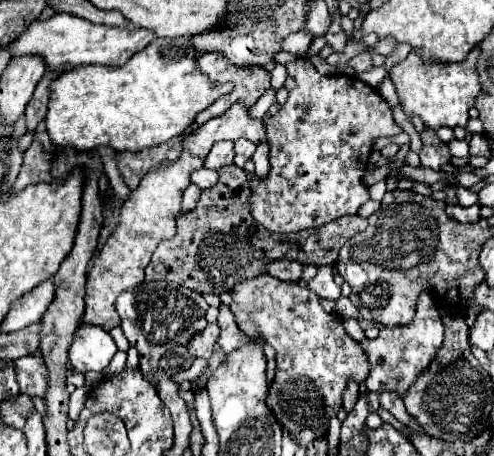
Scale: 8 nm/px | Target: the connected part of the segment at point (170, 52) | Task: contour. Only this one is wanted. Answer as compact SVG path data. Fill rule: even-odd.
M156 38L142 52L136 52L124 66L76 66L54 78L50 84L46 130L52 144L60 148L70 146L76 150L94 150L98 146L110 146L116 152L140 152L182 134L194 122L198 112L212 106L230 90L230 84L212 84L206 76L198 74L196 52L186 38Z

